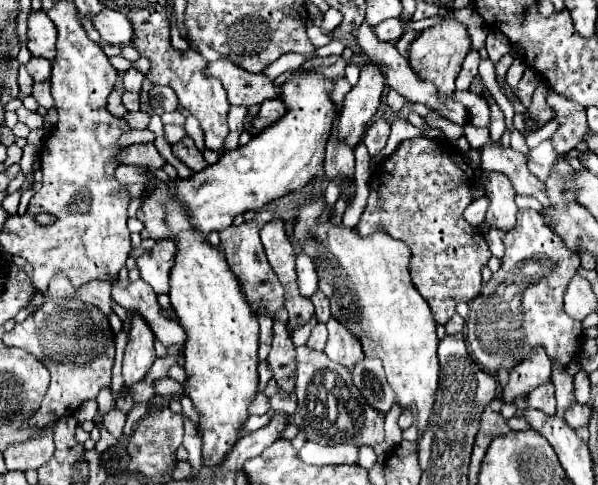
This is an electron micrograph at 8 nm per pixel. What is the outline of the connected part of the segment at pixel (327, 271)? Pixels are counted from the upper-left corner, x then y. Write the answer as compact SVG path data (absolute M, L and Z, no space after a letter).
M324 196L306 200L294 218L294 238L298 240L302 252L306 252L316 266L320 284L330 284L332 292L328 294L332 316L344 324L362 344L362 350L366 356L378 356L384 364L388 384L394 388L396 404L408 408L410 404L416 404L418 410L418 424L420 432L424 432L430 408L434 404L434 392L438 386L438 338L436 338L436 322L432 318L432 310L428 302L420 296L416 286L412 284L408 264L410 264L410 248L402 242L392 238L388 232L376 230L370 236L360 236L358 228L346 228L344 224L332 224L334 208L328 210L328 220L324 224L318 224L318 218L326 212Z

